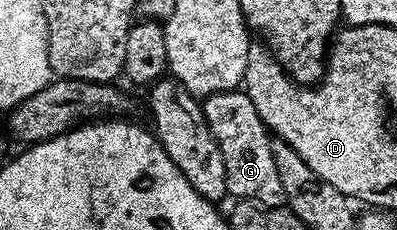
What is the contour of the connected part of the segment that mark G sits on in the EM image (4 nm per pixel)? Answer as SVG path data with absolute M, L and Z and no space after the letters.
M244 89L224 90L218 94L210 94L201 102L201 110L205 113L205 123L211 128L215 140L219 144L219 152L223 152L225 165L225 193L230 199L244 200L258 206L285 206L285 193L279 172L275 172L275 156L271 152L271 134L263 124L259 112L255 112L255 104L251 104Z

